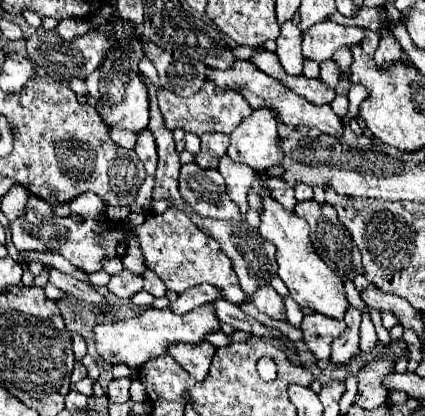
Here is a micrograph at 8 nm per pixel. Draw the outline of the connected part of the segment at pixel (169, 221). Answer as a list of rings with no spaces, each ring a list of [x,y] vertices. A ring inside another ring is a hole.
[[[168,209],[162,215],[148,213],[142,225],[130,227],[130,235],[138,237],[140,249],[144,255],[144,263],[150,271],[154,271],[170,291],[186,291],[200,283],[212,283],[220,287],[226,301],[240,303],[246,299],[242,293],[242,287],[238,283],[238,275],[234,273],[232,261],[226,257],[226,253],[218,247],[218,241],[210,239],[206,233],[202,233],[188,217],[188,221],[182,221],[184,215],[178,209]]]

